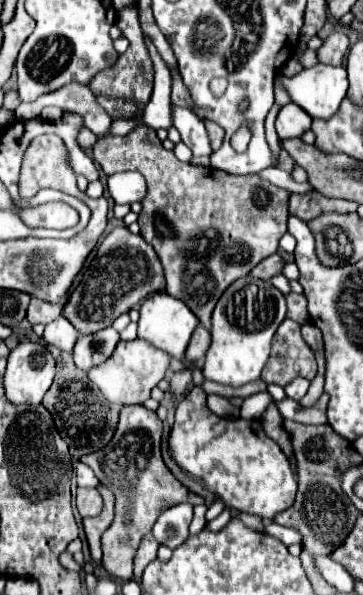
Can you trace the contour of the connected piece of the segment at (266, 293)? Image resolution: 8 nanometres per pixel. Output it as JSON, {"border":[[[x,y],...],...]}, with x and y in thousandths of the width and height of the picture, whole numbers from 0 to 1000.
{"border":[[[691,462],[631,479],[631,486],[598,506],[587,523],[581,583],[565,597],[559,630],[592,644],[631,650],[669,650],[719,637],[719,624],[741,607],[747,573],[791,529],[785,496],[741,472],[702,469]]]}

